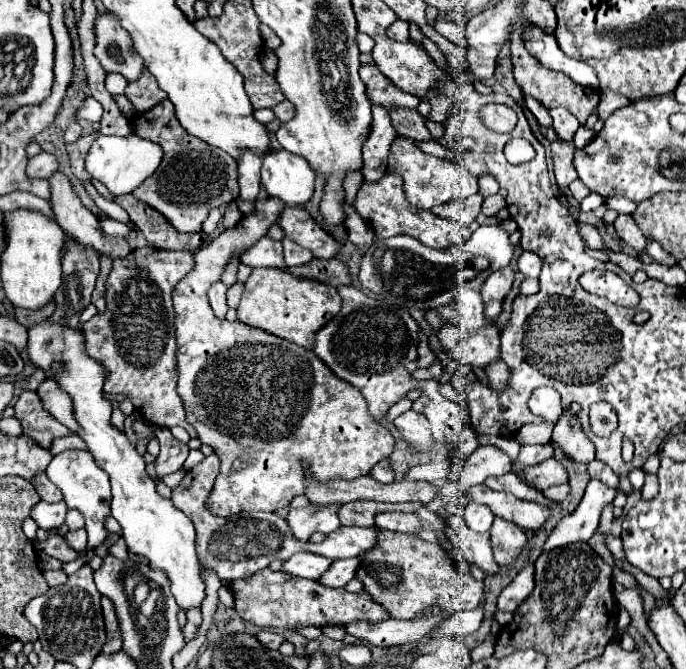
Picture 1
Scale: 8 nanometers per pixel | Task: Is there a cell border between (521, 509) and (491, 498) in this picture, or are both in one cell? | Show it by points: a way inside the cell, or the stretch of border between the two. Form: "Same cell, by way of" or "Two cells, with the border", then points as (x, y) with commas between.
Same cell, by way of (505, 507)

